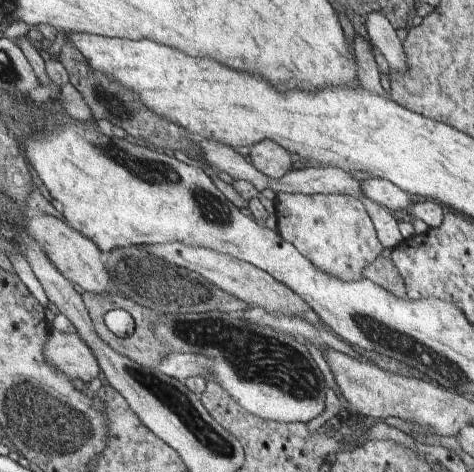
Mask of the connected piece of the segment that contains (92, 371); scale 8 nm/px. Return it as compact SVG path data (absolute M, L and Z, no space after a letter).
M54 330L49 343L44 346L46 360L70 381L80 378L83 383L101 377L101 369L90 346L76 333Z

